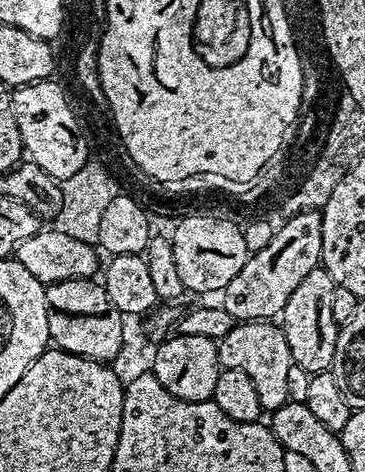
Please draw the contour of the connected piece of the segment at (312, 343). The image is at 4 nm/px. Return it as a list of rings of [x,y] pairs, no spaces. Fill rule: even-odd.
[[[316,268],[297,284],[289,304],[285,304],[281,315],[281,329],[289,344],[289,352],[294,365],[305,368],[307,374],[326,374],[330,371],[337,352],[337,336],[340,327],[333,320],[333,292],[336,284],[333,276],[322,268]]]

